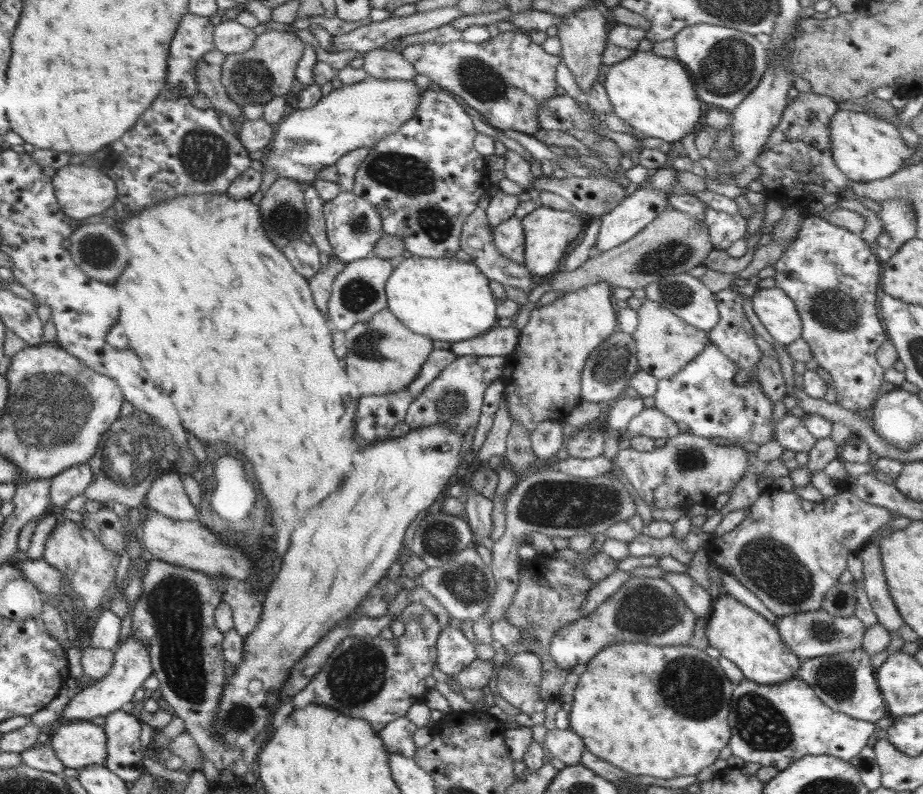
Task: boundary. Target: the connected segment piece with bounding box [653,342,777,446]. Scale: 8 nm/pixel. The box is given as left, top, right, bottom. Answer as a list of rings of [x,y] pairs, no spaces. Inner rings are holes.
[[[708,342],[706,348],[680,372],[657,382],[656,394],[653,396],[655,408],[671,418],[681,433],[709,439],[726,438],[732,444],[740,445],[756,442],[761,446],[776,439],[772,402],[760,390],[756,376],[752,376],[750,382],[738,385],[735,378],[737,372],[738,366],[726,358],[716,344]]]

